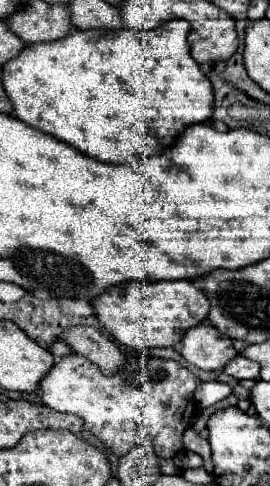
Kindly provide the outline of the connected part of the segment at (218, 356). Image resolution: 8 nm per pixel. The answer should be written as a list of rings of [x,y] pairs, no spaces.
[[[209,323],[187,329],[177,345],[177,351],[187,363],[205,371],[219,371],[237,355],[231,339]]]

